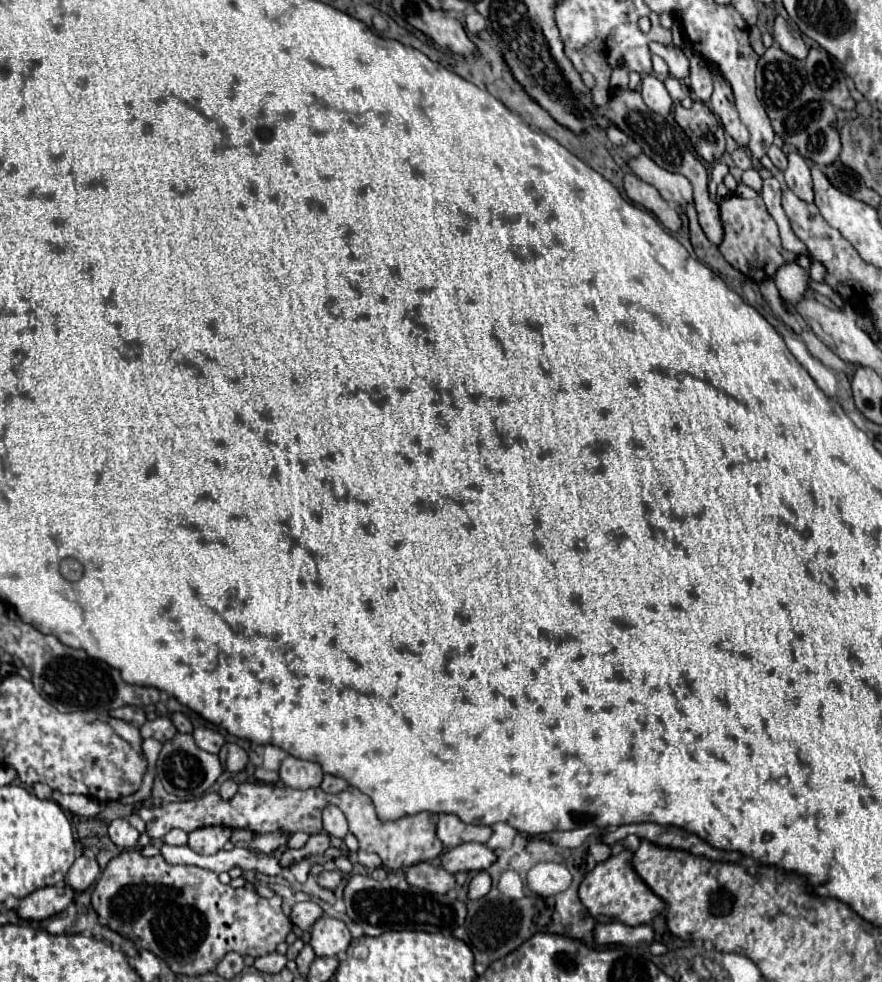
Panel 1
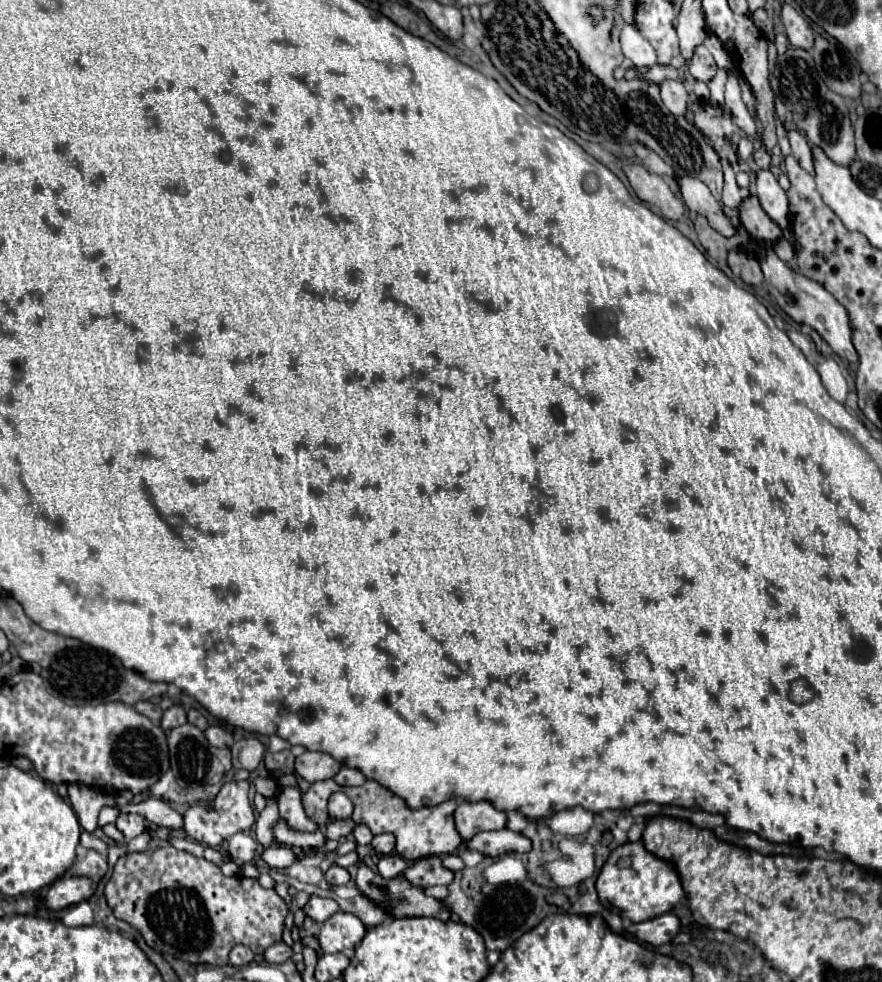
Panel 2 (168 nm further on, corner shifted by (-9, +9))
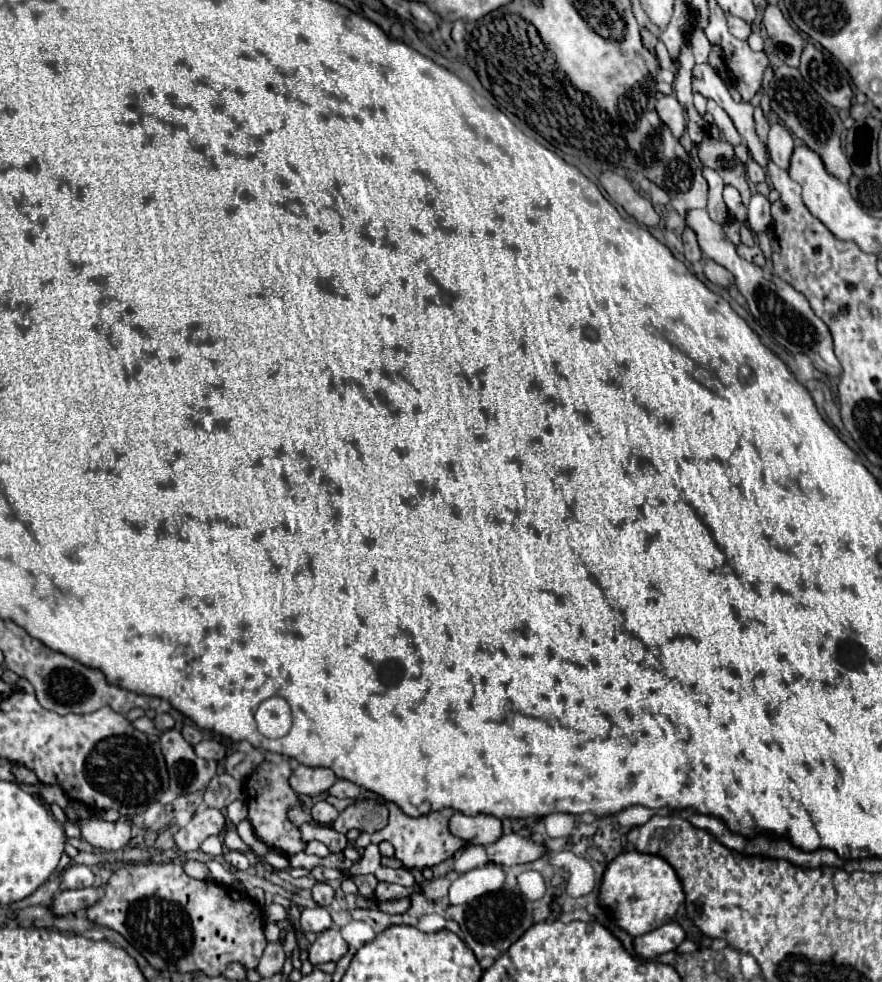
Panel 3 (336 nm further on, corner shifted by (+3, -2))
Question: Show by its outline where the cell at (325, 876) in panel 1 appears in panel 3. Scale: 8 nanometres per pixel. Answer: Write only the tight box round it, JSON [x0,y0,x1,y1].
[312,882,334,906]

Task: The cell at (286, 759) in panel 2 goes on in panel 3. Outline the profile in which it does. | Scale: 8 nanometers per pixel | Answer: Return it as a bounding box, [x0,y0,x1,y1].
[246,760,306,856]

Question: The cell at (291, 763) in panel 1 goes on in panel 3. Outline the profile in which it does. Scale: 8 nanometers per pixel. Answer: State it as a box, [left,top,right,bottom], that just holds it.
[290,766,336,796]

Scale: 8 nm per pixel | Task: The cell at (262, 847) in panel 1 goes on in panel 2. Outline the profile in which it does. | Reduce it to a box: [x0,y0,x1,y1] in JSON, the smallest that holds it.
[276,787,318,831]

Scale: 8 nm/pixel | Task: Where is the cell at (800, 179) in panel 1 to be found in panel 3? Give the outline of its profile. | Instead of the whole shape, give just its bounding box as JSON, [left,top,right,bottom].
[766,124,794,168]

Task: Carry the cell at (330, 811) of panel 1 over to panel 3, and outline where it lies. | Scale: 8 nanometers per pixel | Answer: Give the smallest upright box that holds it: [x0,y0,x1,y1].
[312,802,338,826]

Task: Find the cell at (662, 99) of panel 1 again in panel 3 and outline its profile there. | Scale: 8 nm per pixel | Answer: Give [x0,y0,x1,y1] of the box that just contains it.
[656,96,686,138]

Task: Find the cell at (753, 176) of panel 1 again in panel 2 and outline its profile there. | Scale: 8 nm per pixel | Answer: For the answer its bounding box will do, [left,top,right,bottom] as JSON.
[756,169,788,229]

